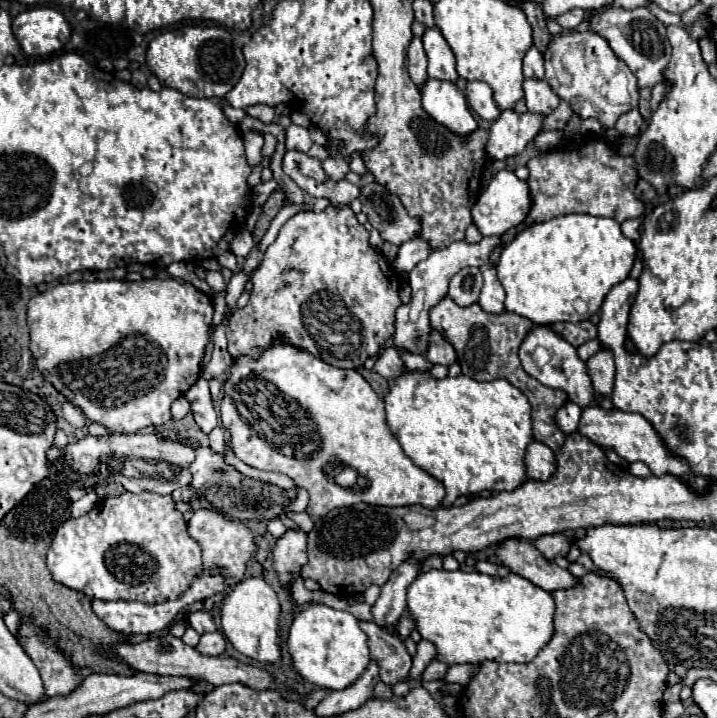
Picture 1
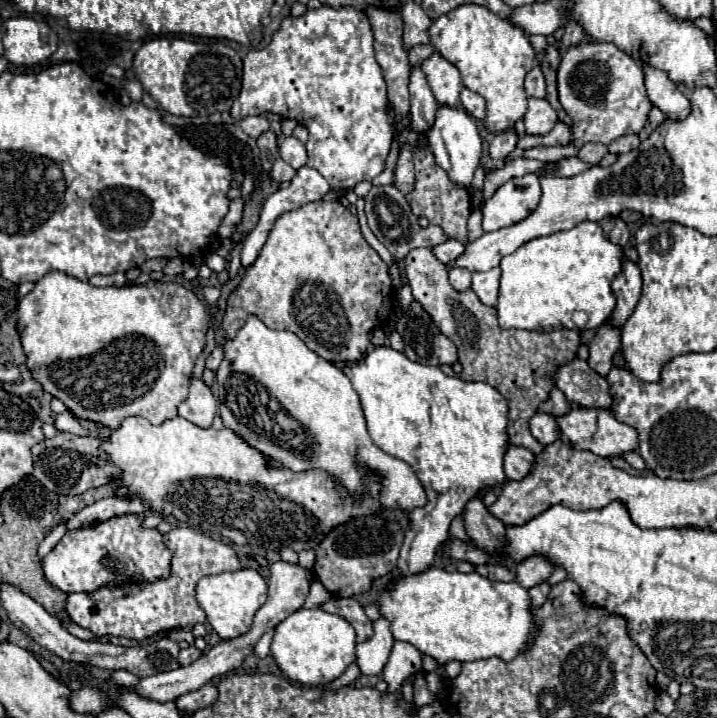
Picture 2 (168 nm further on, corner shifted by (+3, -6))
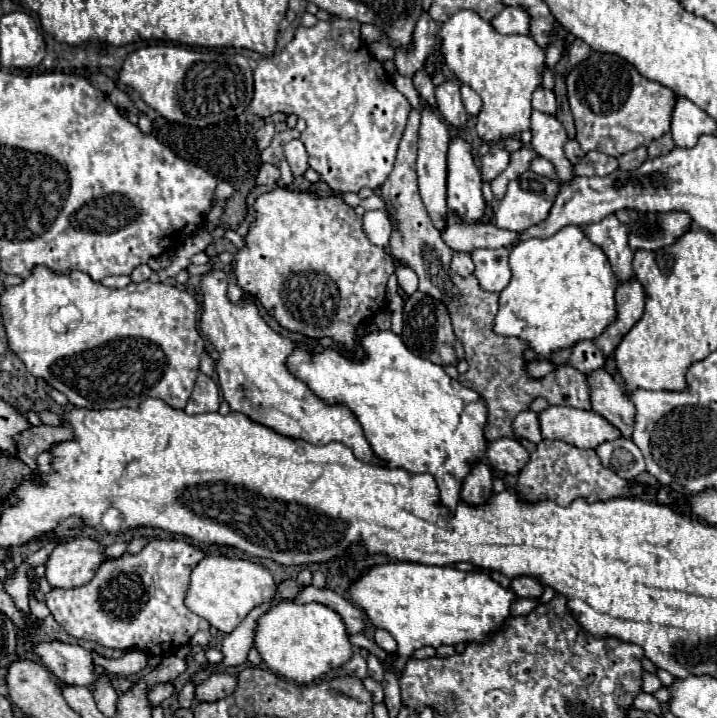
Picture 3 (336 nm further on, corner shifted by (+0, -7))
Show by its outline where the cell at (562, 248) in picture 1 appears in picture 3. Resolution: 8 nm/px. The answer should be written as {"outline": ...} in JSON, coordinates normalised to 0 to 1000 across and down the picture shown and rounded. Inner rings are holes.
{"outline":[[[792,313],[762,333],[734,333],[717,341],[711,350],[711,375],[714,389],[709,400],[697,405],[697,430],[689,447],[689,464],[700,469],[731,472],[736,483],[750,494],[750,500],[764,500],[770,492],[798,483],[806,475],[828,475],[845,461],[851,450],[859,447],[856,405],[862,389],[842,350],[823,338],[815,322],[803,313]]]}

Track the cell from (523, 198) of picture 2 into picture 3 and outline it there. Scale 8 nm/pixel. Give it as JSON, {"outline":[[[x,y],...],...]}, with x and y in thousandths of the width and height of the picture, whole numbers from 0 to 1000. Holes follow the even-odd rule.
{"outline":[[[742,238],[709,255],[706,274],[692,291],[692,313],[711,322],[731,322],[756,311],[781,269],[781,258]]]}

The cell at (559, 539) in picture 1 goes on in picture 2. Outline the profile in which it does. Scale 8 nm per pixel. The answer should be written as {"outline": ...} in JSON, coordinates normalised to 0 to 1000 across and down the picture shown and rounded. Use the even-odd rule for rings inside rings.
{"outline":[[[746,772],[727,780],[718,791],[718,799],[721,799],[721,811],[738,822],[741,816],[760,811],[771,799],[771,794],[774,794],[774,786],[766,777]]]}

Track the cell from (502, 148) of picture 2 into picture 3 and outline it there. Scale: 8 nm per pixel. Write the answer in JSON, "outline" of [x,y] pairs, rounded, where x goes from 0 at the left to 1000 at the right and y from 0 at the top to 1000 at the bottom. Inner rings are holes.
{"outline":[[[686,199],[686,210],[672,219],[672,230],[669,230],[672,249],[681,255],[686,249],[692,249],[692,244],[706,235],[709,219],[711,219],[711,213],[706,208],[700,208],[700,199]]]}

